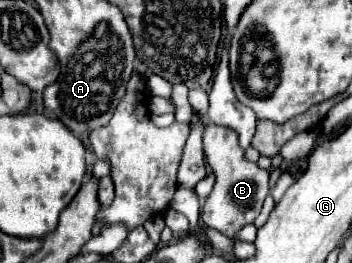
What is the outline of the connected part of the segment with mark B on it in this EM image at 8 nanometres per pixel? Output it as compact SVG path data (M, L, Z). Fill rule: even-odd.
M209 123L203 133L203 149L207 163L215 173L215 187L201 209L201 219L207 227L213 227L227 237L233 237L243 225L253 223L259 215L265 197L269 195L269 171L257 163L245 159L245 151L239 145L237 133L229 127Z

